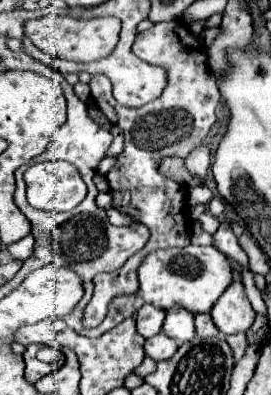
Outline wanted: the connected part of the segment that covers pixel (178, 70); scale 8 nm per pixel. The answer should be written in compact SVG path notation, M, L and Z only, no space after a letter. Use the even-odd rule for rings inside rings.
M178 21L170 23L154 23L152 29L138 33L134 43L134 53L150 63L166 69L168 83L162 91L160 99L146 103L138 109L126 109L112 97L112 85L104 75L94 75L90 81L92 99L98 109L108 117L110 123L118 125L124 131L124 151L118 155L116 165L108 171L106 179L112 193L114 209L128 213L134 221L142 221L150 227L150 241L146 247L128 259L114 273L100 273L94 277L94 297L86 307L82 325L96 327L108 313L108 305L114 297L134 295L138 289L136 269L140 261L156 249L166 247L186 247L190 245L190 215L186 203L186 189L174 179L160 173L158 165L164 157L180 157L186 159L202 139L210 133L216 123L214 109L220 103L220 93L216 87L216 79L210 75L206 61L206 47L200 37L192 35L186 25L178 25Z

